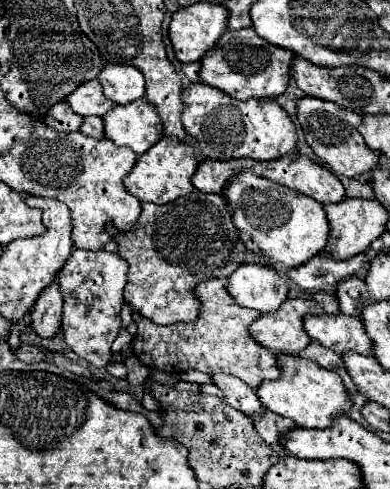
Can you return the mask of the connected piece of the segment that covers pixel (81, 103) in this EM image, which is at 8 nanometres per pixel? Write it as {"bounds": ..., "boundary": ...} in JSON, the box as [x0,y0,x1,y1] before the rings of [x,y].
{"bounds":[64,79,116,117],"boundary":[[[92,79],[88,83],[82,83],[78,87],[78,91],[74,91],[72,95],[68,95],[68,99],[64,99],[66,103],[70,103],[72,111],[76,111],[78,115],[98,115],[104,117],[116,103],[112,103],[110,99],[106,99],[106,95],[102,93],[102,85],[98,79]]]}

